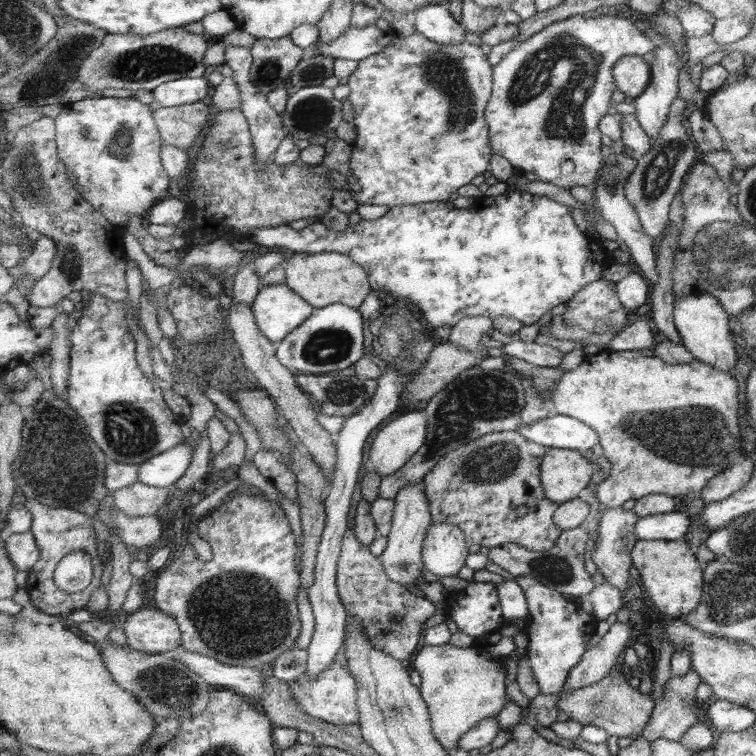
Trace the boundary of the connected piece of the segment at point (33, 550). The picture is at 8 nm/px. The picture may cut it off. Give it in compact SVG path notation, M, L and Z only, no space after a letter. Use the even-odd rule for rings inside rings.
M31 531L12 534L7 538L5 547L20 571L30 571L41 558L39 545Z

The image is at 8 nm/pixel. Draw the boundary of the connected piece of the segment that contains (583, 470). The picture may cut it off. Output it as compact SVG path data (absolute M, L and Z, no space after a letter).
M565 448L549 450L541 464L541 480L545 495L555 503L568 503L579 498L590 487L595 472L601 468L582 451Z

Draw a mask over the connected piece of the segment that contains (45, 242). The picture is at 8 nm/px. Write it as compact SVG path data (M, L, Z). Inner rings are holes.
M43 235L25 261L21 265L8 268L8 271L15 279L21 279L21 281L24 277L39 281L51 270L55 258L57 258L57 241Z

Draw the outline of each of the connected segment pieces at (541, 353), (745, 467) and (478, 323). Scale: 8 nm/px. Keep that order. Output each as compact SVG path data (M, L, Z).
M513 339L500 348L502 352L511 357L529 360L531 364L557 368L563 363L565 353L553 346L537 344L537 342L522 342L520 339Z
M747 454L745 460L742 460L741 463L733 464L733 467L729 467L729 470L725 470L716 478L713 478L701 492L700 497L705 503L729 498L733 493L740 491L749 484L749 481L753 478L753 473L753 458Z
M465 316L451 328L449 340L459 347L473 351L479 347L485 334L495 329L494 319L487 316Z

